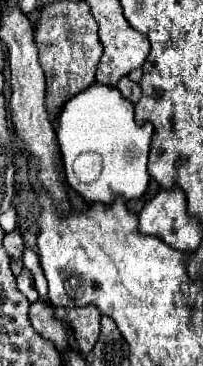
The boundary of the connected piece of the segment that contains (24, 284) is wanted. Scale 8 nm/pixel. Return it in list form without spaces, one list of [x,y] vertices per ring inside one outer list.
[[[23,268],[23,272],[17,276],[17,286],[19,290],[25,294],[25,298],[33,304],[39,300],[39,294],[37,294],[37,288],[35,288],[35,282],[33,282],[33,276],[27,268]]]

